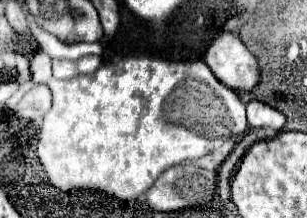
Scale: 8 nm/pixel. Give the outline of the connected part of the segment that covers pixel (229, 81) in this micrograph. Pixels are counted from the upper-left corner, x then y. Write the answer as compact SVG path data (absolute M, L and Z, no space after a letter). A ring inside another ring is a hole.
M219 33L205 53L205 63L231 89L251 91L259 83L257 61L237 33Z

